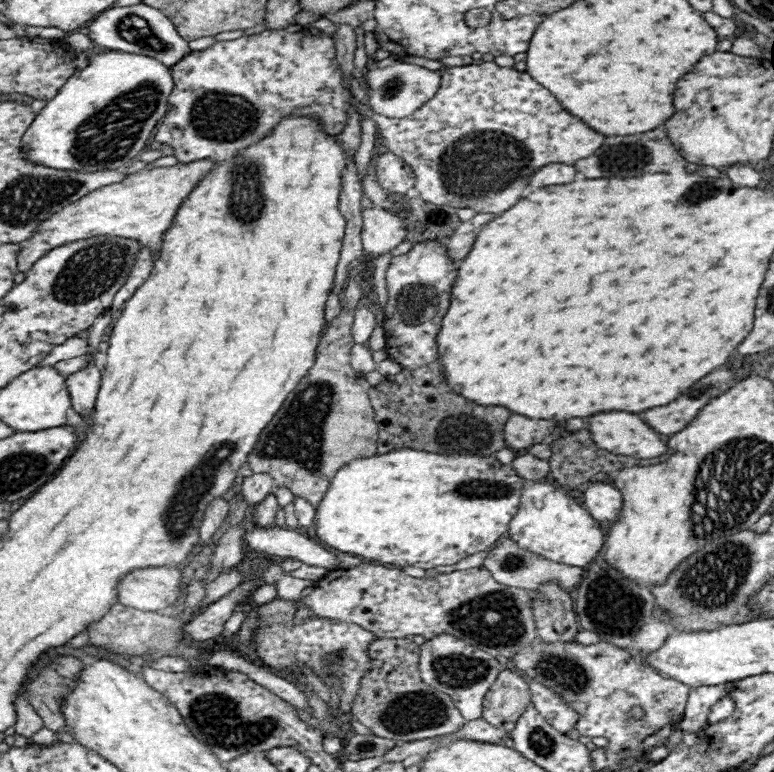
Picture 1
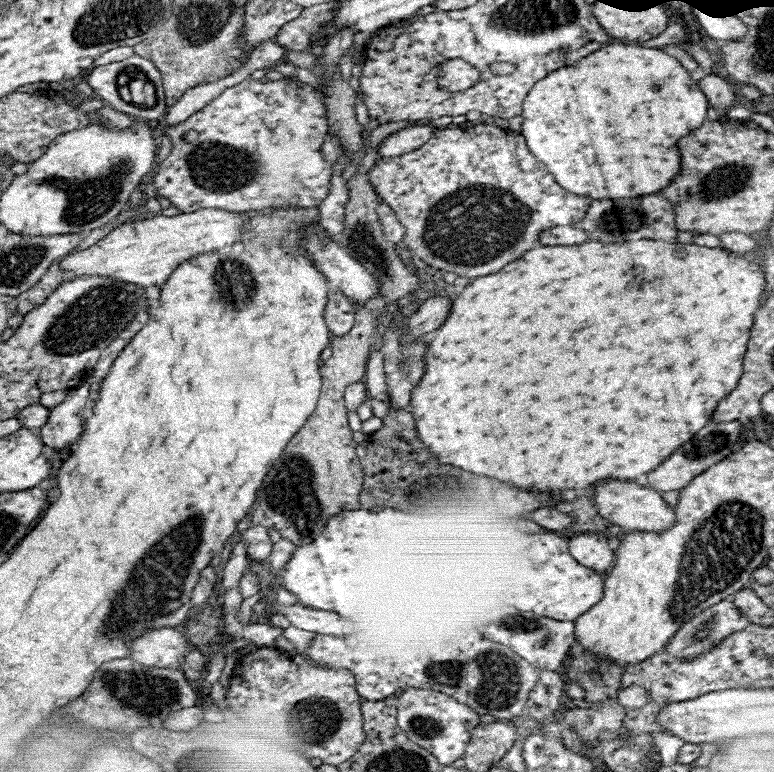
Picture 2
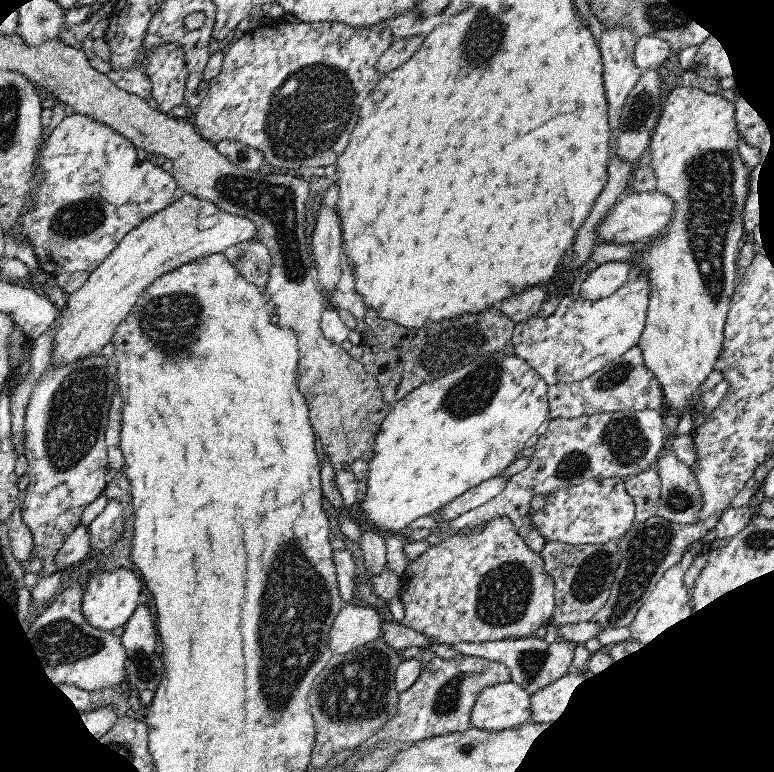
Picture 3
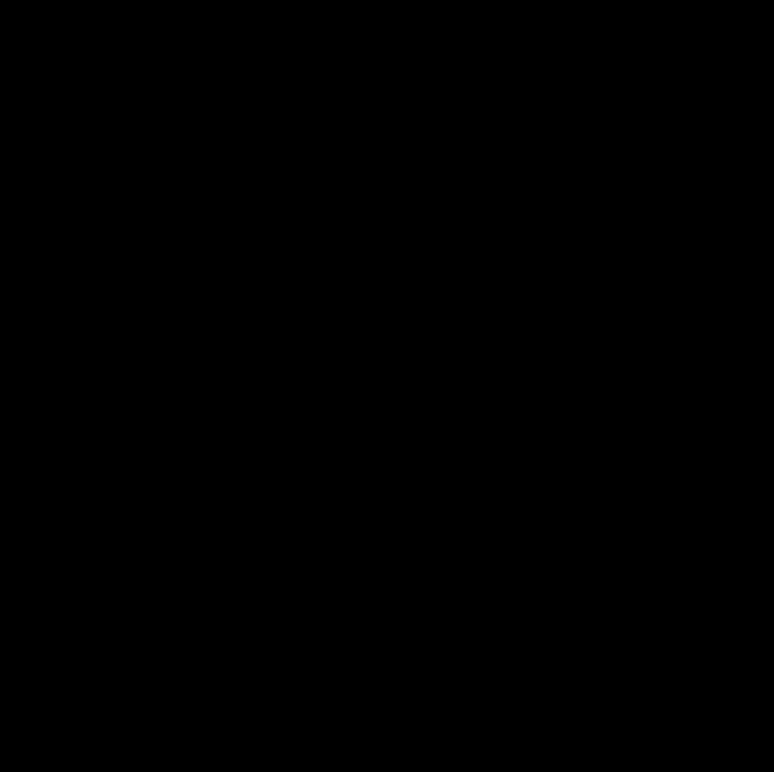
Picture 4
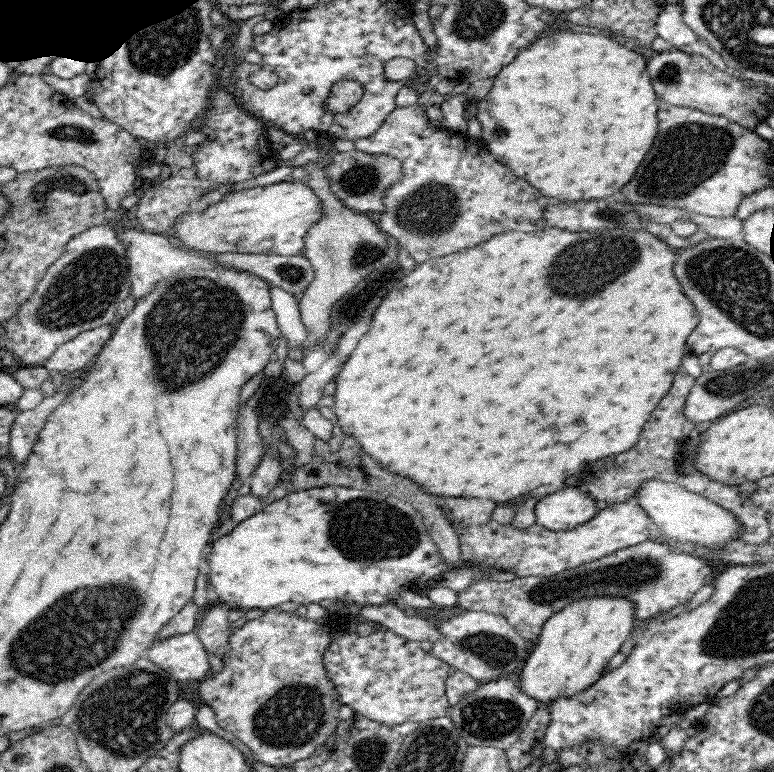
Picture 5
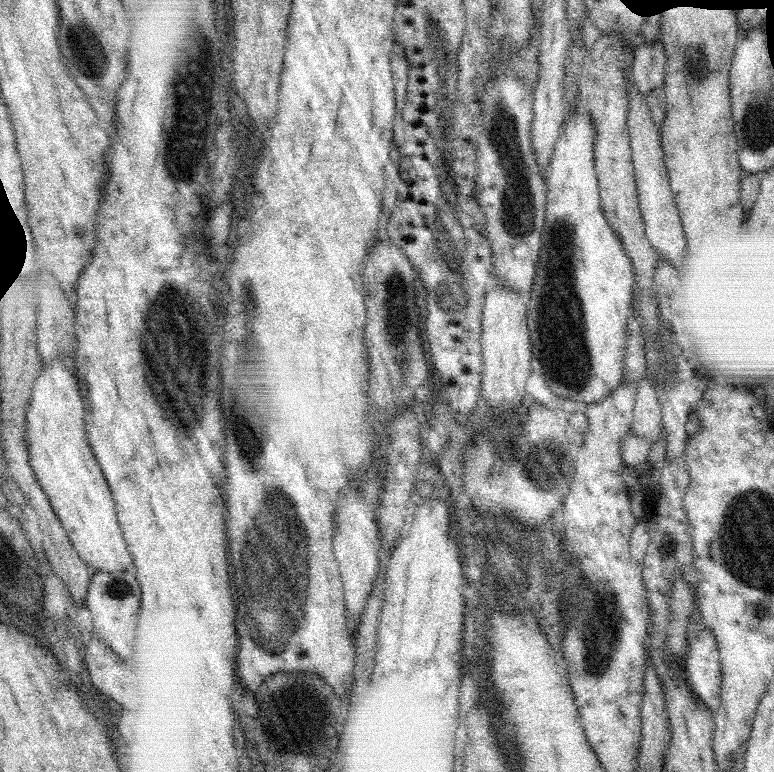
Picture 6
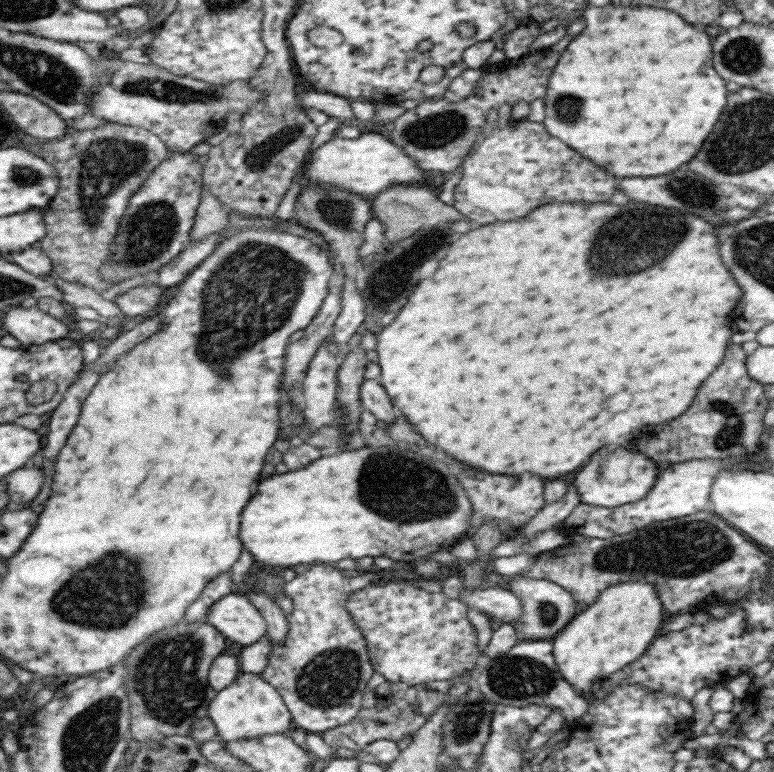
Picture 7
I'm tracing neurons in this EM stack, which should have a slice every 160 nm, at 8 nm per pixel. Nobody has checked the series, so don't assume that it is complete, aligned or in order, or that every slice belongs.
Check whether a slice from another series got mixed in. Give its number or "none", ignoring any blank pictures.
6

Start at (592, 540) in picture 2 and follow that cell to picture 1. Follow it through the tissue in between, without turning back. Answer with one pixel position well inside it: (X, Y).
(603, 502)

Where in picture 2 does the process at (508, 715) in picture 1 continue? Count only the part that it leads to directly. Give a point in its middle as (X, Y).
(489, 743)

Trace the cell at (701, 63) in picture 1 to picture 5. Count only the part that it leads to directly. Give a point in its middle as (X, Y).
(701, 162)

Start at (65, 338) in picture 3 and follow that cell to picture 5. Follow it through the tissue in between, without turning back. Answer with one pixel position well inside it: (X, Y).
(259, 220)

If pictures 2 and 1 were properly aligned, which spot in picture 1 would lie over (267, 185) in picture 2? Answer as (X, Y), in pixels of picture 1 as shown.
(277, 129)

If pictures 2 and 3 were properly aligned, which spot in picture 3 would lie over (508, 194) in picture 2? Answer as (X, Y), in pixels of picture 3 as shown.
(313, 66)

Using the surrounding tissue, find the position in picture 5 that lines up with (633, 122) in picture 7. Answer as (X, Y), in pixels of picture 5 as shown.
(574, 153)

